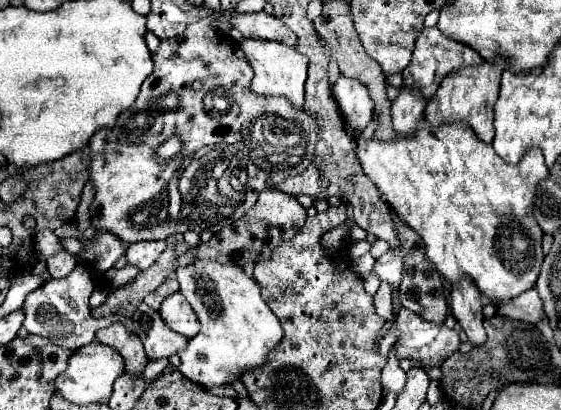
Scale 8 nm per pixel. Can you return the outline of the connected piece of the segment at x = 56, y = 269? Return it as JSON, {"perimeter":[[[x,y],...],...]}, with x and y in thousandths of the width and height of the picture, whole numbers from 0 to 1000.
{"perimeter":[[[109,605],[102,620],[84,629],[84,659],[94,678],[116,678],[137,649],[137,629]]]}

